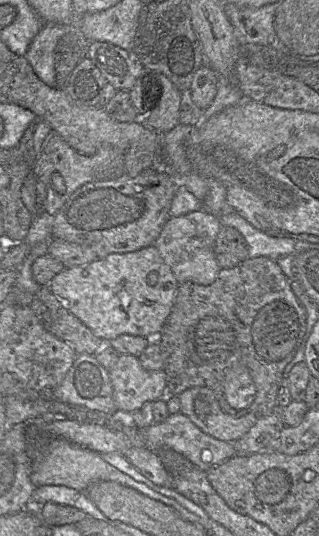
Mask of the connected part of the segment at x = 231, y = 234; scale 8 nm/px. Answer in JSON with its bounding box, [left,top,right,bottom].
[214,225,249,268]

